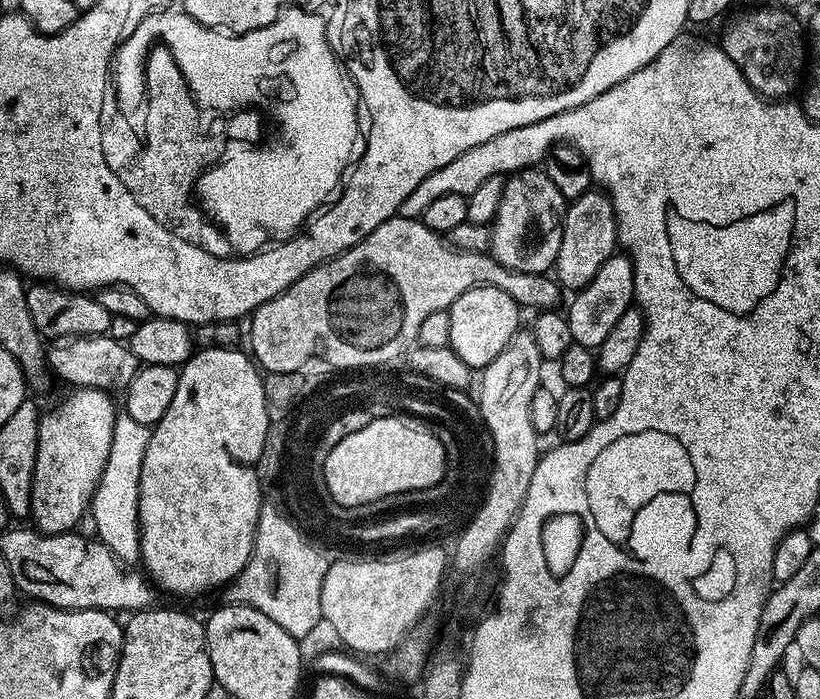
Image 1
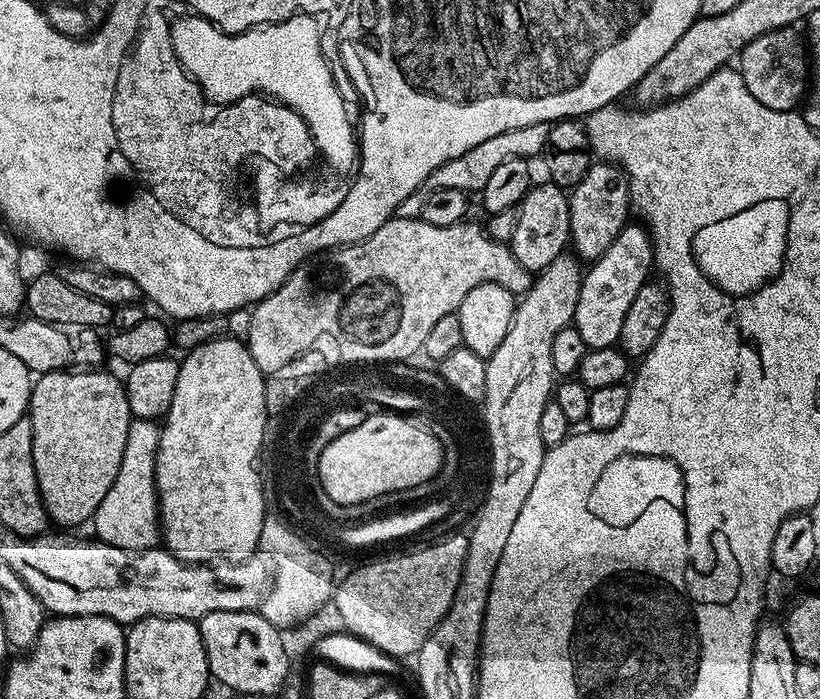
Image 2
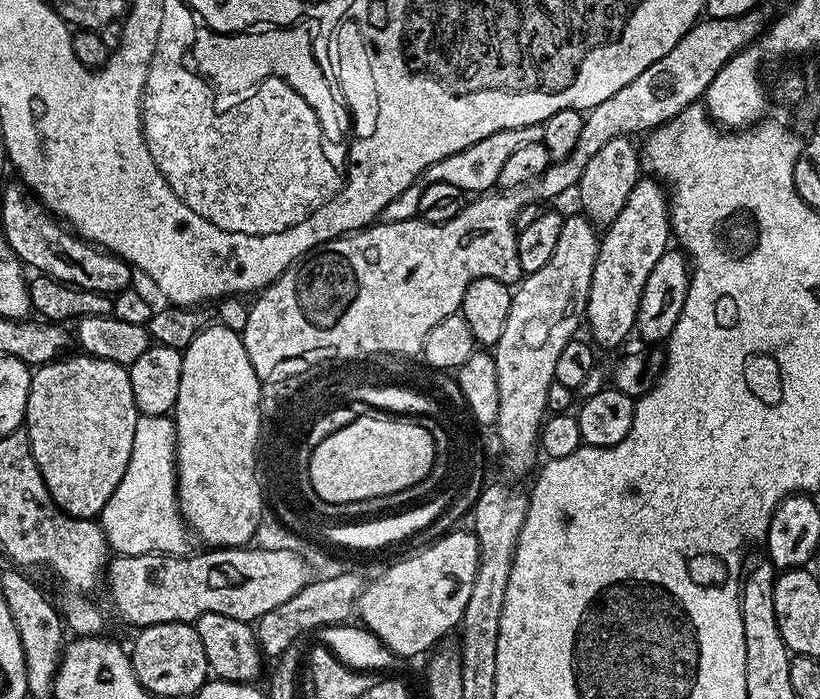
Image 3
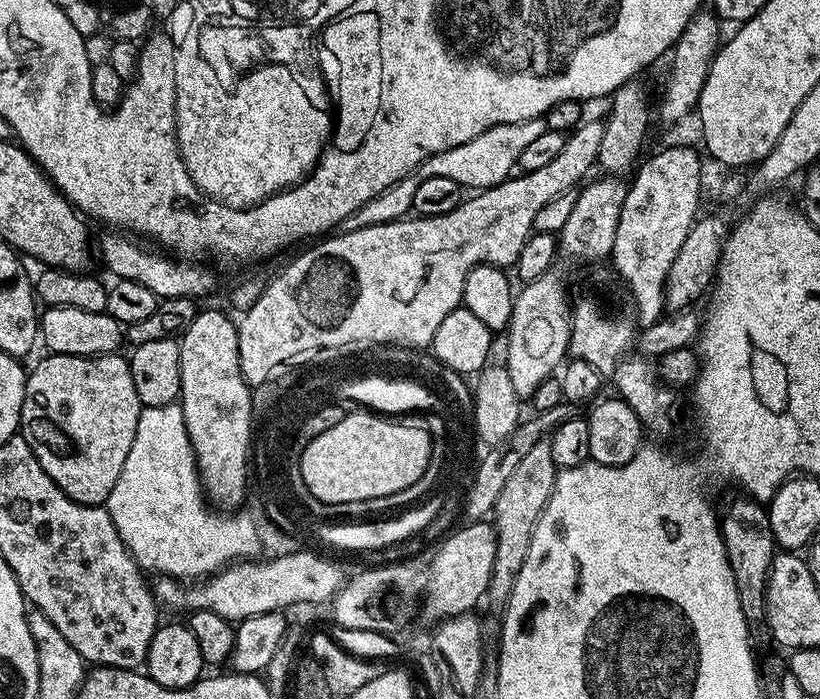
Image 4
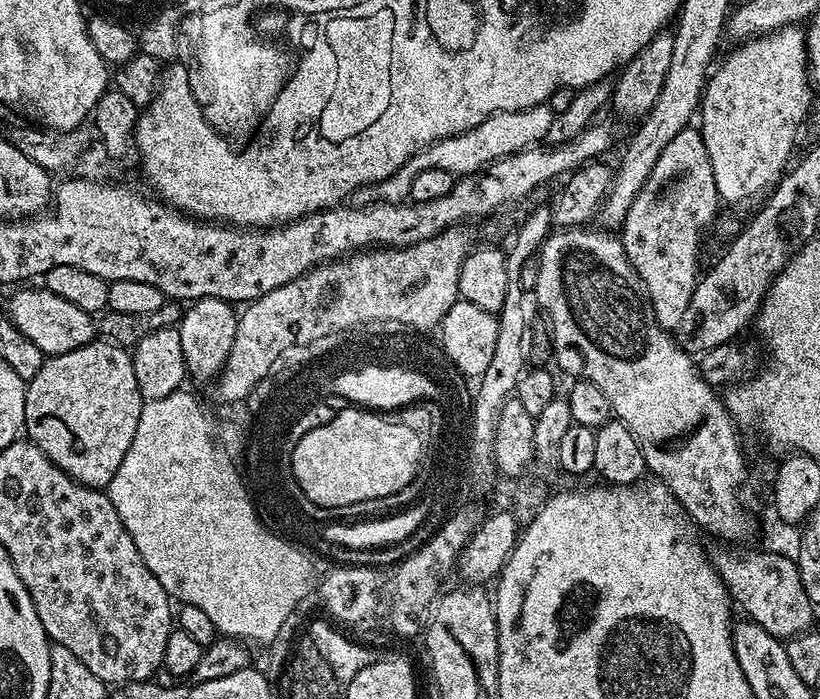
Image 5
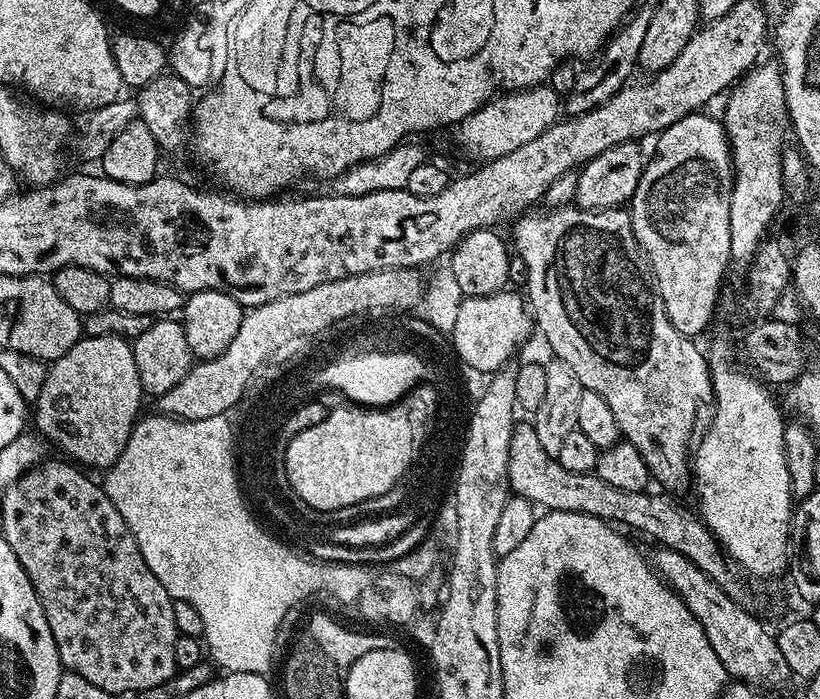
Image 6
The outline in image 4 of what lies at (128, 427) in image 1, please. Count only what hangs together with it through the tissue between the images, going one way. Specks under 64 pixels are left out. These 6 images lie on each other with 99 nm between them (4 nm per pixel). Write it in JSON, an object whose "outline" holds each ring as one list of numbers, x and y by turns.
{"outline":[[179,403,167,404,166,406,141,407,138,418,138,430,134,434,134,446,130,446,130,454,126,454,126,462,122,466,122,474,118,474,118,482,114,482,114,490,110,490,106,507,122,542,128,547,128,553,135,558,137,564,145,573,156,572,160,576,170,576,181,582,192,582,197,578,212,575,221,568,245,558,252,558,259,550,259,530,257,521,252,516,248,517,244,510,213,510,204,495,204,489,200,482,200,472,196,468,196,455,190,442,190,434,186,430,186,418,183,407]]}

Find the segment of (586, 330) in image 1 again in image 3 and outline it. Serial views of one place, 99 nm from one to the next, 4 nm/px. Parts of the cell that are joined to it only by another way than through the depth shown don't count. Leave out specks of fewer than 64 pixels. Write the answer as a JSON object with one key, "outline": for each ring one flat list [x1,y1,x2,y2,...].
{"outline":[[641,178,634,190,630,190,630,198,626,198,622,214,607,225,600,237,598,262,594,262,594,278,590,282,586,313,587,327,588,324,592,327,591,339,597,345,616,348,628,335,633,335,638,304,642,302,642,288,646,286,646,278,650,278,650,270,654,270,658,258,669,251,671,230,669,193,662,187,661,181]]}

